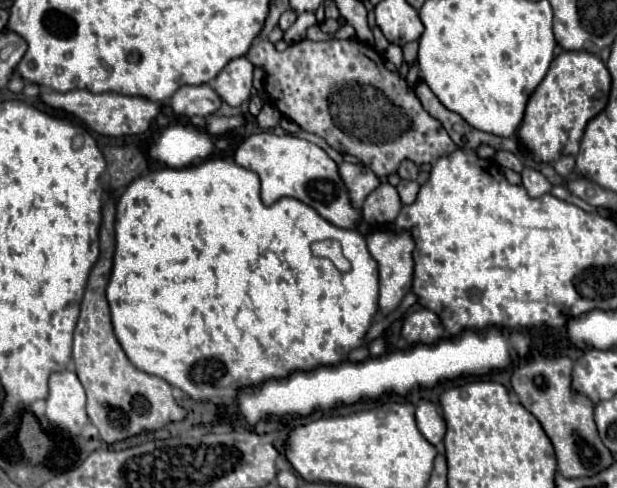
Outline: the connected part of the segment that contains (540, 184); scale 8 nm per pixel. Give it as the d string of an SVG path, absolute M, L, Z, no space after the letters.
M526 167L522 171L522 185L530 197L542 197L544 193L550 193L550 189L552 189L550 181L540 171L530 169L530 167Z

